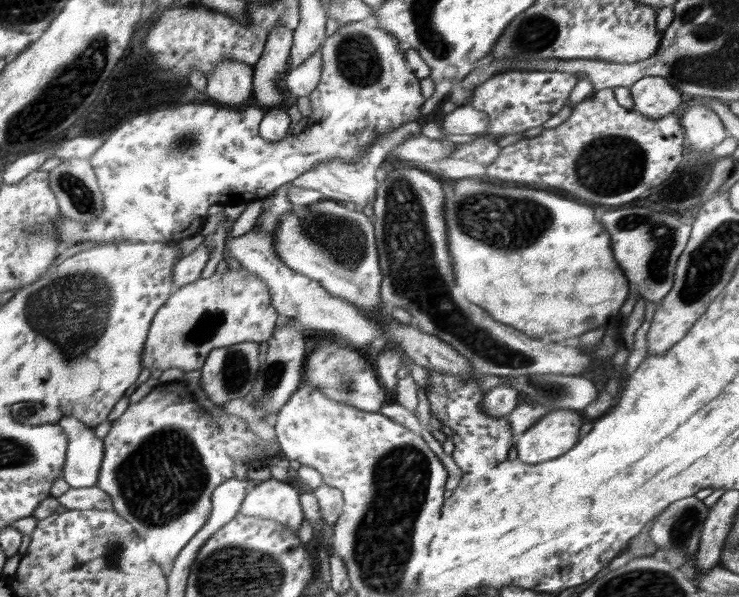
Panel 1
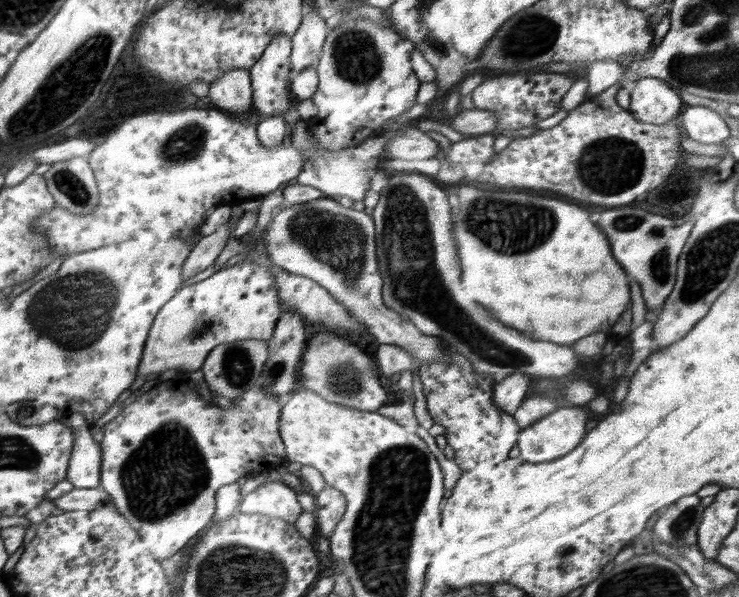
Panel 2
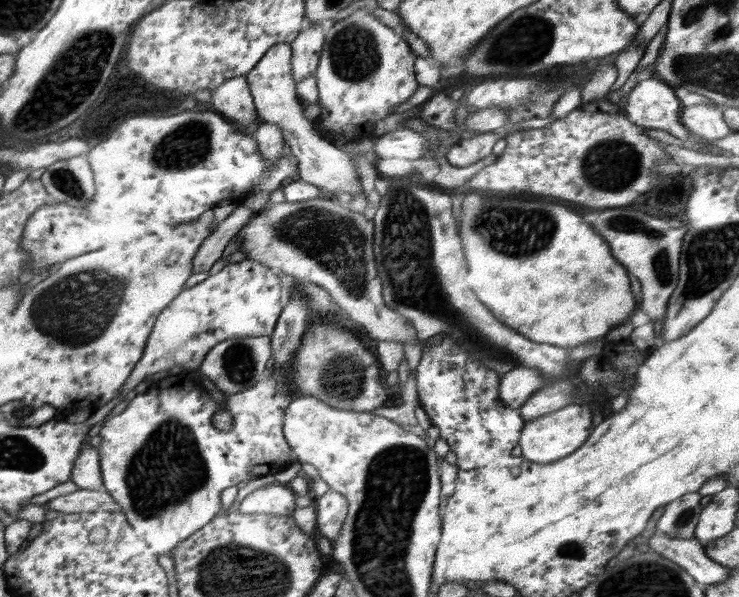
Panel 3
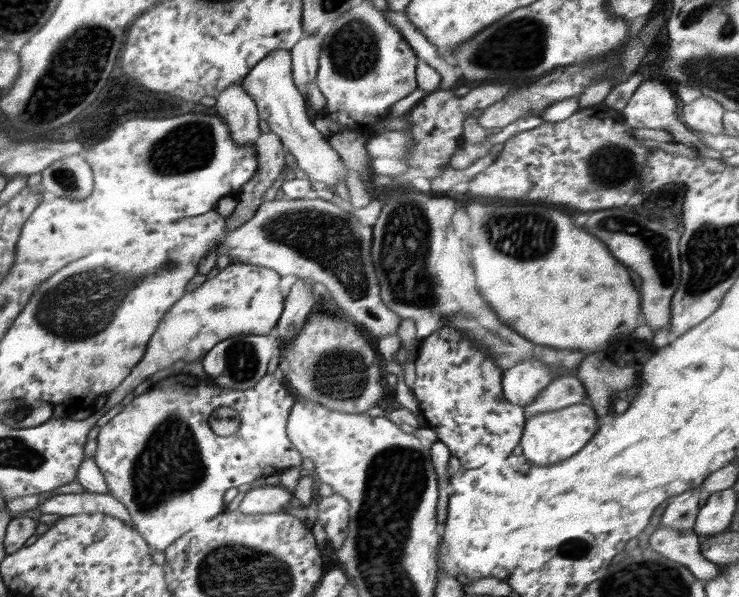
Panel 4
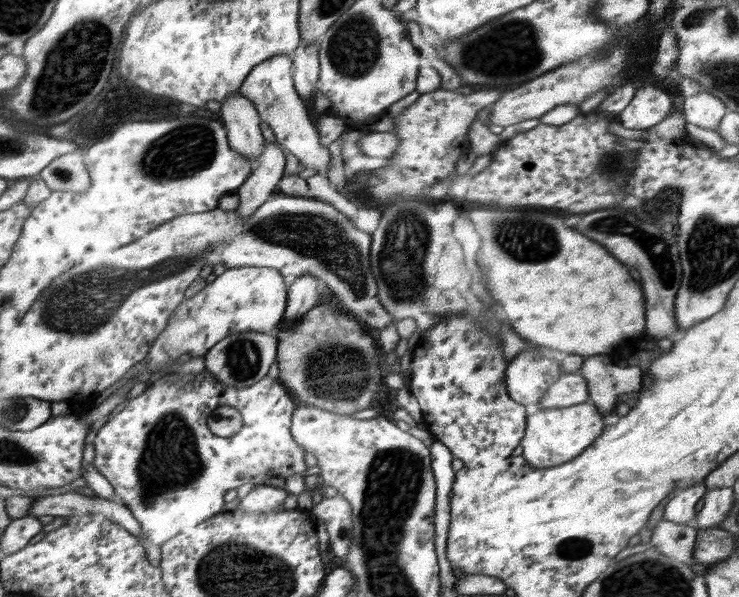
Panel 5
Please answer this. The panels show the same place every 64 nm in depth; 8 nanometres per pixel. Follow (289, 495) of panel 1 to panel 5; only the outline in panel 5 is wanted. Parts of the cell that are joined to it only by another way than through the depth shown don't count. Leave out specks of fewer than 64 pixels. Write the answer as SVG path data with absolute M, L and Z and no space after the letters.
M255 485L255 487L239 502L238 509L246 512L268 512L282 509L282 504L289 492L272 485Z

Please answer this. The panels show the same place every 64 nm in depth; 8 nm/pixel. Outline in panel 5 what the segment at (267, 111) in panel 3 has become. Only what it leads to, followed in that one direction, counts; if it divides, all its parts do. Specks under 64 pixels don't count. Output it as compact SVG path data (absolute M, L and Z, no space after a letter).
M288 55L273 56L252 68L238 91L244 98L253 101L259 117L268 123L276 141L298 158L300 169L314 169L317 171L316 176L328 178L330 151L320 145L318 129L308 117L306 102L295 91L292 66L293 61Z

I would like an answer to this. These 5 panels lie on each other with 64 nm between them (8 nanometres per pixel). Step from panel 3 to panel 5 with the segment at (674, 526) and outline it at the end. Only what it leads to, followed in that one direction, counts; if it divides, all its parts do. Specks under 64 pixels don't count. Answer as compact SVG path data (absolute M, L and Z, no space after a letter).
M703 482L687 486L676 492L675 496L666 504L663 519L676 524L693 524L697 516L696 504L707 492Z

